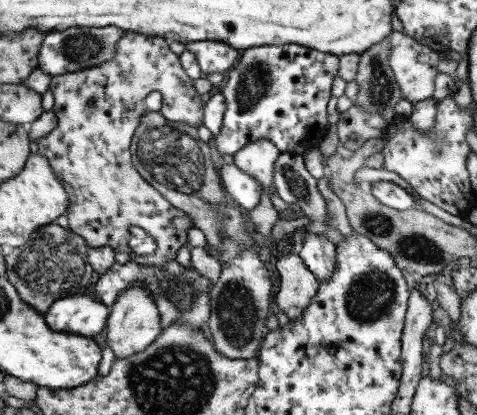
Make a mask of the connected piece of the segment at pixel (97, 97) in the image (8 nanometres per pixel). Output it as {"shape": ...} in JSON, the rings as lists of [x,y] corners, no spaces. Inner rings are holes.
{"shape":[[[126,31],[125,35],[121,35],[117,40],[113,59],[89,69],[50,77],[48,92],[53,94],[52,110],[57,122],[55,128],[36,140],[36,152],[45,157],[67,194],[69,206],[64,216],[67,218],[69,231],[81,236],[88,247],[108,246],[116,252],[125,252],[133,262],[149,266],[175,259],[177,250],[186,243],[187,230],[193,226],[193,219],[186,212],[171,206],[163,195],[139,176],[130,159],[128,148],[131,136],[137,130],[141,116],[148,111],[143,100],[153,91],[161,94],[158,111],[165,120],[183,122],[196,129],[203,124],[200,94],[194,90],[193,82],[180,67],[179,57],[167,46],[167,40]],[[131,226],[142,228],[143,232],[153,239],[156,244],[153,253],[139,256],[127,246]]]}

